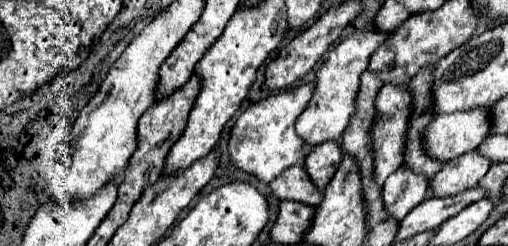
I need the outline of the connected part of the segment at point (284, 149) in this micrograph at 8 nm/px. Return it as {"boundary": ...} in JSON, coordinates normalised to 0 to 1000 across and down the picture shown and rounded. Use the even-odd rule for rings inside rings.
{"boundary":[[[618,337],[594,346],[587,362],[551,370],[547,386],[535,386],[528,402],[516,402],[492,427],[453,524],[453,573],[449,573],[453,663],[461,663],[472,695],[488,711],[500,711],[516,744],[531,744],[539,720],[547,720],[567,679],[594,663],[606,606],[587,565],[579,533],[579,492],[602,443],[606,427],[602,411],[610,402],[614,362],[618,362]]]}

